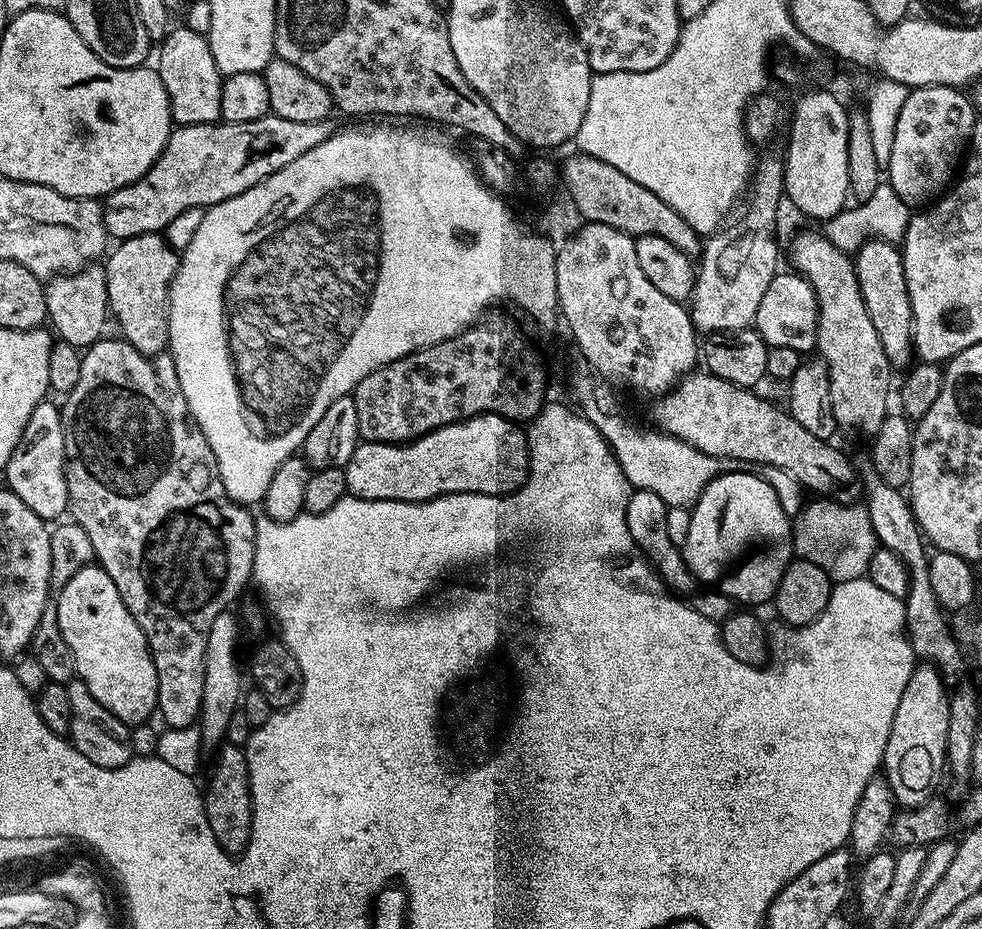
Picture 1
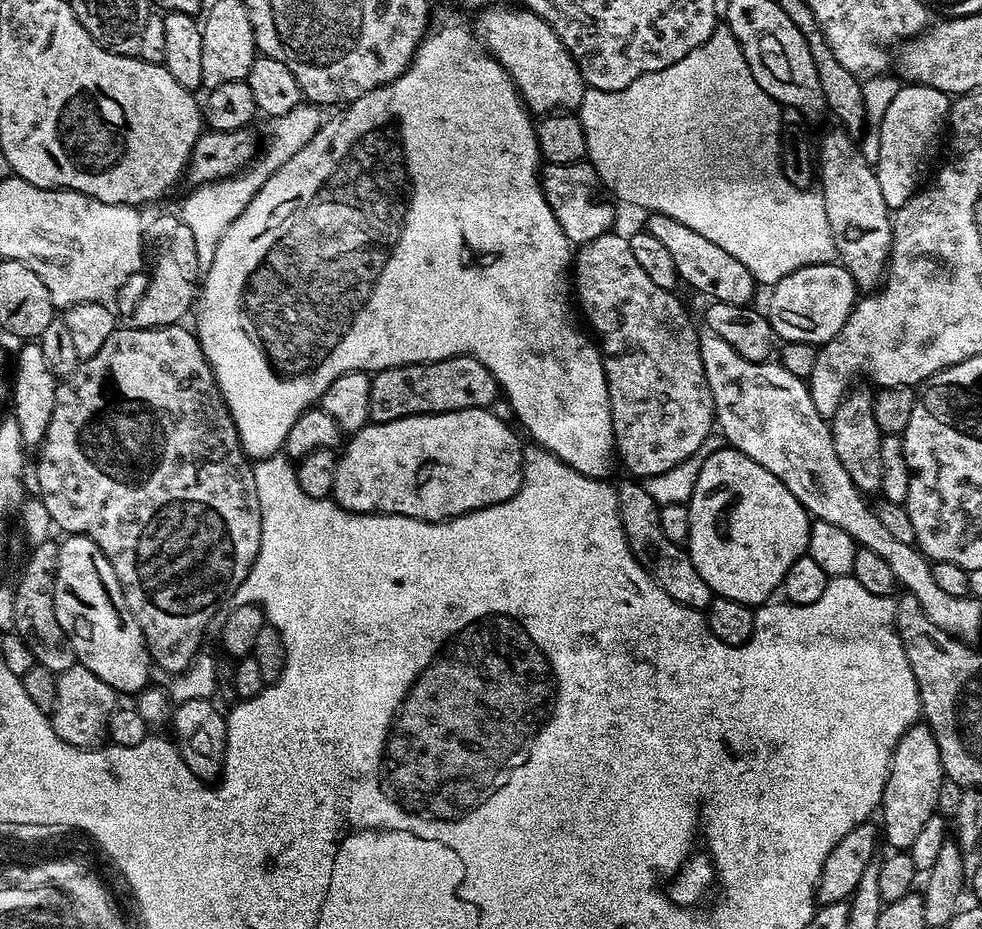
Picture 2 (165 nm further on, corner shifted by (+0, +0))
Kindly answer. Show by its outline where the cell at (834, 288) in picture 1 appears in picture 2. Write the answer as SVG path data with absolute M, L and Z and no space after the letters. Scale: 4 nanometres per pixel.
M853 387L851 392L844 395L844 400L838 410L830 418L834 450L838 453L838 462L850 474L850 482L858 491L871 494L880 492L882 486L882 450L880 441L882 433L878 422L874 422L874 392L871 387Z

